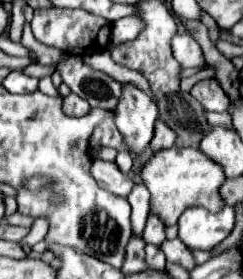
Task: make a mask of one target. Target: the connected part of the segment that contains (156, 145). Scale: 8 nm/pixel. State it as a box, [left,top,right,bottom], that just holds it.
[149,118,177,152]

